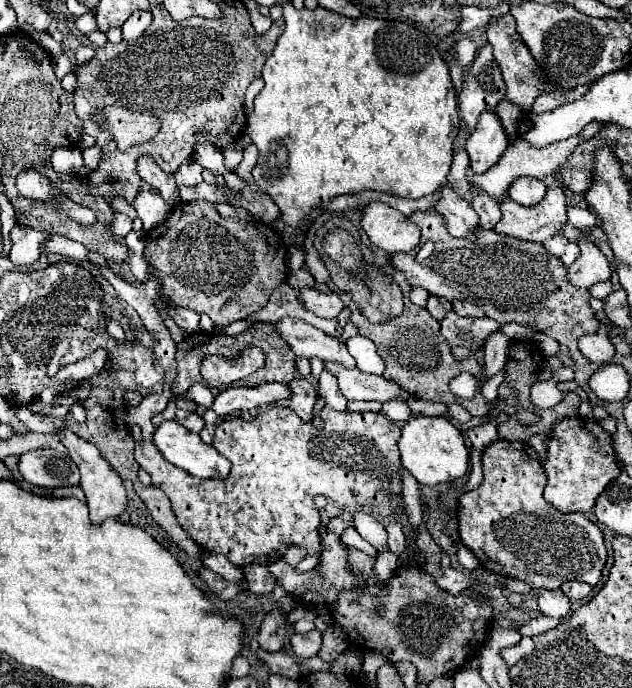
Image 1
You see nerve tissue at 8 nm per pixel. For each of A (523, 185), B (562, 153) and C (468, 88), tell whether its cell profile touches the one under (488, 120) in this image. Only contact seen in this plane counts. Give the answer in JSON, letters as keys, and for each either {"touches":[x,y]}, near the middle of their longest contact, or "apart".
{"A":"apart","B":{"touches":[495,164]},"C":{"touches":[478,118]}}

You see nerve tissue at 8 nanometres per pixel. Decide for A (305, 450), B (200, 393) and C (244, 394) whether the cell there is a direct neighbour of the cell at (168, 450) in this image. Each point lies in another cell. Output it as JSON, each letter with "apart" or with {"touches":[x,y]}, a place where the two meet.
{"A":{"touches":[188,471]},"B":"apart","C":"apart"}

